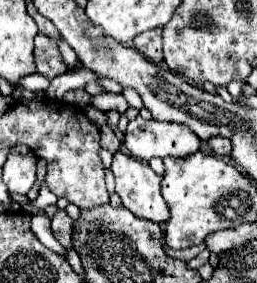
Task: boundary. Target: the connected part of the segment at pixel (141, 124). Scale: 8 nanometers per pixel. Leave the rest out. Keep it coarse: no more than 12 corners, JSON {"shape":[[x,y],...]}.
{"shape":[[136,116],[124,132],[130,156],[188,158],[200,138],[182,124]]}

